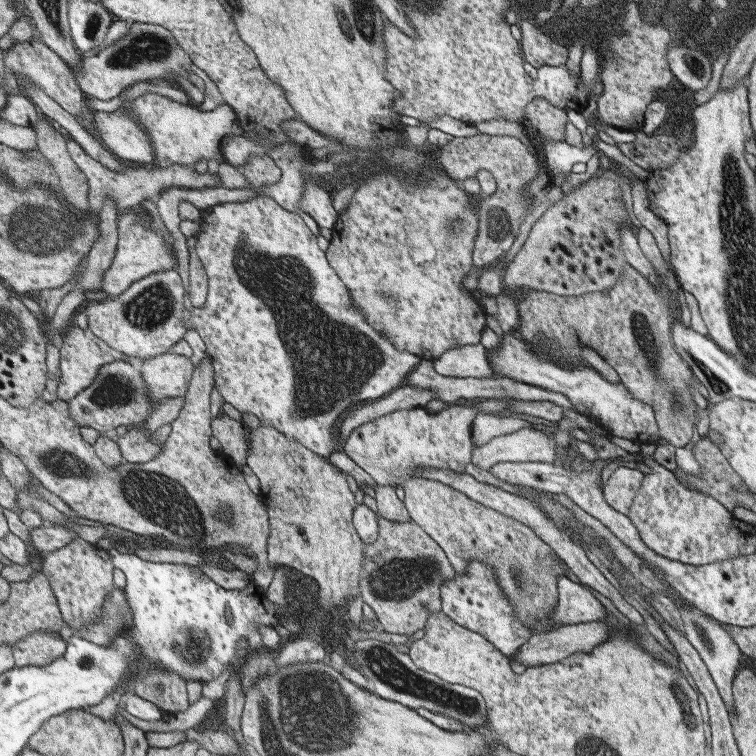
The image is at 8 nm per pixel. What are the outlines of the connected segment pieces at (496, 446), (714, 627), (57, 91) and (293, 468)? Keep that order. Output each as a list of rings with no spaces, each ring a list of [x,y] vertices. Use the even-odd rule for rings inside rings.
[[[529,425],[510,434],[495,436],[490,439],[490,442],[486,442],[484,446],[476,446],[474,454],[472,454],[472,464],[482,470],[489,471],[495,464],[500,462],[553,463],[558,458],[551,432],[541,427]]]
[[[661,579],[661,582],[671,590],[670,598],[674,600],[674,603],[679,608],[680,616],[682,616],[682,622],[685,626],[686,638],[698,651],[698,654],[702,657],[702,660],[708,667],[714,684],[718,687],[720,696],[729,710],[730,717],[733,717],[735,715],[735,712],[733,712],[733,704],[735,703],[733,696],[733,680],[737,675],[738,668],[740,668],[743,652],[720,623],[716,620],[711,620],[698,608],[689,604],[686,600],[683,600],[683,598],[681,598],[681,596],[671,588],[664,579]],[[677,598],[681,598],[681,600],[677,600]]]
[[[43,41],[15,43],[7,53],[7,66],[17,75],[29,78],[51,97],[54,97],[66,110],[80,118],[87,107],[88,94],[76,80],[74,69],[51,46]]]
[[[261,423],[261,426],[257,429],[252,430],[252,449],[249,455],[249,466],[258,474],[262,482],[263,496],[266,501],[268,514],[270,514],[270,526],[272,526],[272,536],[268,540],[268,552],[269,552],[269,563],[270,566],[276,568],[278,565],[289,565],[305,574],[311,576],[316,580],[319,588],[318,602],[321,610],[324,614],[338,615],[336,610],[340,610],[342,606],[346,606],[348,600],[359,596],[360,590],[360,577],[362,575],[362,567],[364,566],[364,560],[366,559],[366,544],[363,542],[359,532],[355,529],[355,525],[352,522],[352,517],[357,507],[356,500],[354,499],[354,493],[350,491],[348,482],[346,480],[346,474],[340,470],[339,466],[327,460],[327,457],[320,456],[319,453],[312,452],[311,449],[306,448],[300,444],[298,440],[291,440],[280,429],[276,428],[275,425]]]

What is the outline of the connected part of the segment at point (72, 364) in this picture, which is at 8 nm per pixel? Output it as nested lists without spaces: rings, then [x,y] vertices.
[[[78,325],[72,327],[68,334],[64,335],[64,342],[61,347],[62,352],[62,383],[59,388],[59,399],[61,403],[66,401],[74,401],[87,388],[99,379],[101,369],[104,366],[113,364],[117,361],[126,361],[134,364],[136,367],[142,368],[144,361],[134,356],[128,356],[124,352],[115,350],[108,345],[103,338],[98,337],[92,329],[80,328]]]

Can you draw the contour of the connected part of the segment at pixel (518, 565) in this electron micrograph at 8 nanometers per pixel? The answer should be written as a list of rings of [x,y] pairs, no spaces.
[[[415,477],[406,481],[404,506],[446,553],[456,574],[464,575],[472,559],[490,565],[515,608],[514,616],[533,632],[552,631],[560,624],[551,620],[559,604],[558,578],[568,570],[564,562],[531,528],[496,512],[463,492],[434,480]]]

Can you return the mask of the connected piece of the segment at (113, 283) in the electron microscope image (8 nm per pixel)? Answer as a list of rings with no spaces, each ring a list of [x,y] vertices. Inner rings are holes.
[[[133,209],[122,213],[119,225],[121,234],[119,249],[112,268],[105,274],[102,288],[110,298],[119,298],[139,280],[155,273],[172,270],[178,264],[174,247],[141,210]]]

